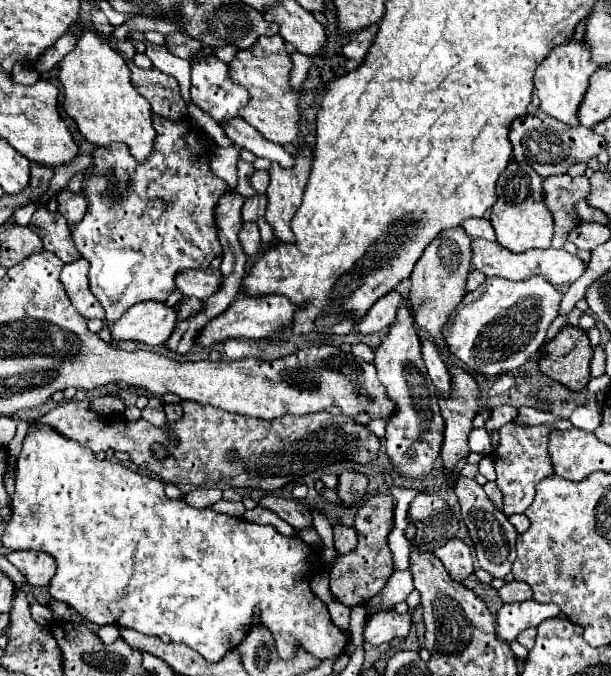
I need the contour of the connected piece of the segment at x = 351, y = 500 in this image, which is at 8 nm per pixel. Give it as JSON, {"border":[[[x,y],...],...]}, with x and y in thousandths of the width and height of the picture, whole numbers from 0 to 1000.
{"border":[[[560,697],[553,703],[553,720],[550,720],[550,732],[560,741],[563,750],[579,750],[583,744],[589,744],[599,732],[599,720],[602,720],[602,706],[583,697]]]}

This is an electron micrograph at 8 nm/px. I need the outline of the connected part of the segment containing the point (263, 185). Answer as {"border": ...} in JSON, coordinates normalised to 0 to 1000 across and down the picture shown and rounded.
{"border":[[[419,253],[419,256],[412,259],[412,265],[409,265],[412,277],[416,277],[422,286],[432,286],[432,283],[439,280],[439,268],[442,268],[439,253]]]}

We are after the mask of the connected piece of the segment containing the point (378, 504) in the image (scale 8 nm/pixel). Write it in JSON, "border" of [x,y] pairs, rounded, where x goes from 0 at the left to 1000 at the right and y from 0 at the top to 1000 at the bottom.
{"border":[[[609,732],[583,756],[579,783],[586,788],[586,809],[550,827],[540,842],[540,877],[563,895],[592,895],[606,889],[642,851],[642,815],[635,809],[635,791],[645,783],[645,735]]]}

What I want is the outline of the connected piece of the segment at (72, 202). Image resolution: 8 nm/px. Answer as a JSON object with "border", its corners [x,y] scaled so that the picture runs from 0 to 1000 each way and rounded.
{"border":[[[111,280],[95,283],[92,288],[95,297],[95,312],[98,318],[111,327],[111,330],[128,330],[134,324],[134,318],[141,315],[141,297],[134,294],[134,288],[118,286]]]}

